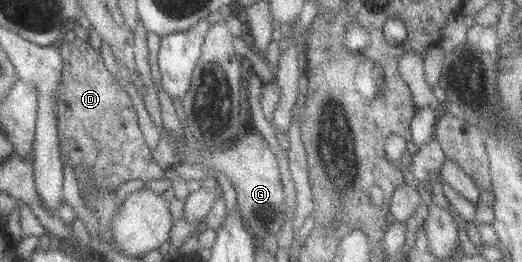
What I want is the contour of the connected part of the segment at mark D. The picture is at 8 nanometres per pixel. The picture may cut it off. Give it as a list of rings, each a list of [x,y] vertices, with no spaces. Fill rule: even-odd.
[[[76,37],[68,42],[63,39],[57,49],[62,59],[61,79],[57,87],[58,148],[63,166],[69,166],[75,174],[80,193],[88,193],[86,181],[102,189],[114,189],[131,180],[147,182],[163,179],[165,169],[152,159],[144,142],[136,123],[136,113],[133,113],[131,96],[123,91],[117,80],[107,71],[98,50]]]

